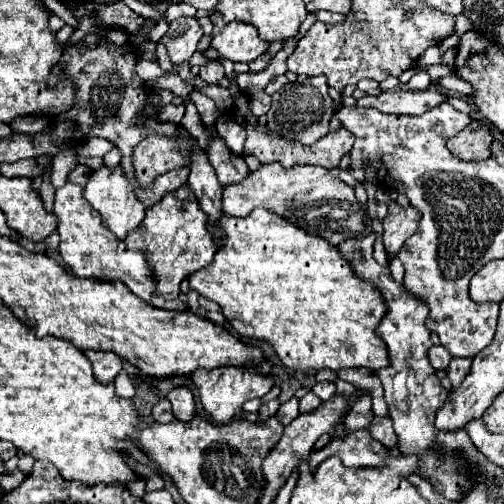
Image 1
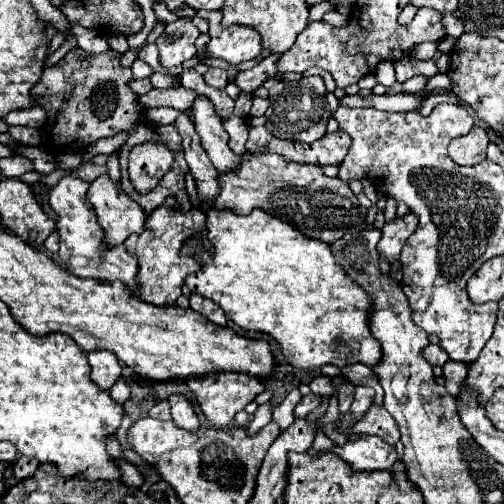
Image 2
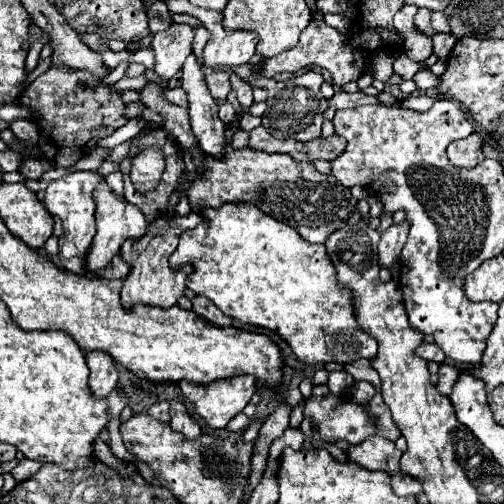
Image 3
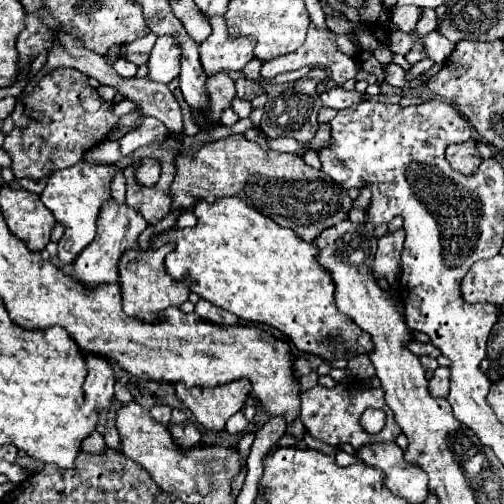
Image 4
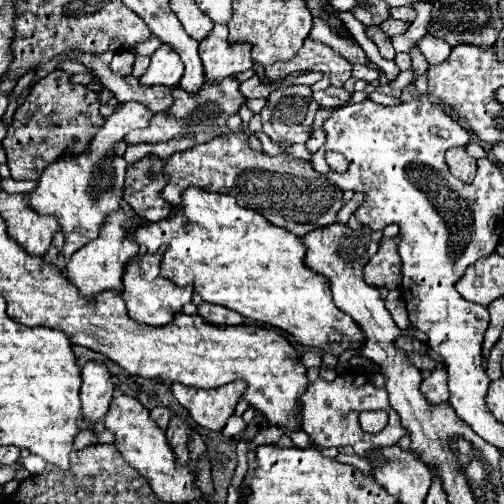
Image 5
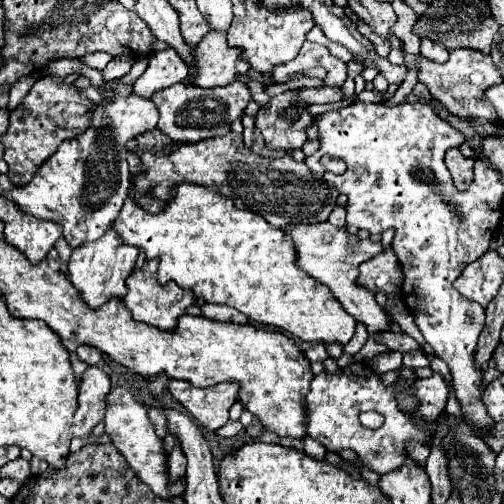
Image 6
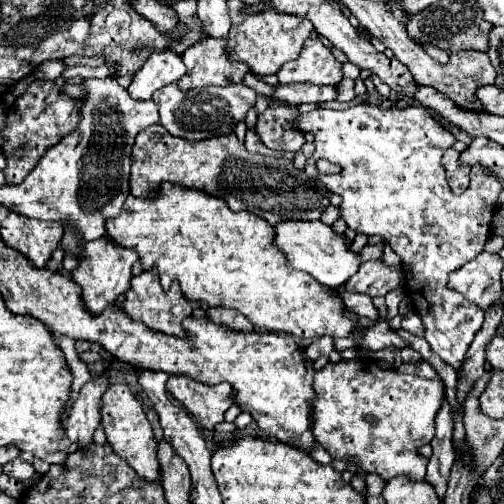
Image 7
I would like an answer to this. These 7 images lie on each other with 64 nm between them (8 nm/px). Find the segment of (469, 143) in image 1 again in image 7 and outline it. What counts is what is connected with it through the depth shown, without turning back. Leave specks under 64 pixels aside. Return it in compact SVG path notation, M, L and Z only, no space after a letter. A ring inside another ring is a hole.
M450 148L444 152L444 158L442 158L442 164L446 168L446 176L448 176L448 184L452 188L454 194L462 194L466 188L468 188L468 174L470 174L470 166L464 166L458 162L460 158L460 152Z

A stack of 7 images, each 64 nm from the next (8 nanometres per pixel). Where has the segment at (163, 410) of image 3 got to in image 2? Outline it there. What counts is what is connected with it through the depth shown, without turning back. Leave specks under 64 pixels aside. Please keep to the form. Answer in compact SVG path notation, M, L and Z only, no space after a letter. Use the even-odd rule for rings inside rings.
M162 400L162 402L158 402L150 412L150 418L158 418L158 420L170 420L172 416L170 416L170 404L168 404L168 400Z

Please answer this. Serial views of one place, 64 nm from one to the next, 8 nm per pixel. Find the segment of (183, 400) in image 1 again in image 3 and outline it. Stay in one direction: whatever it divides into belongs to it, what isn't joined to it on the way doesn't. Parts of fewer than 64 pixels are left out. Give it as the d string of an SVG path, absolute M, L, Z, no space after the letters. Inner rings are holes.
M178 398L170 402L170 414L172 414L172 422L170 422L170 426L172 426L176 432L184 434L188 440L198 438L198 436L202 434L200 424L188 414L184 402L180 402Z

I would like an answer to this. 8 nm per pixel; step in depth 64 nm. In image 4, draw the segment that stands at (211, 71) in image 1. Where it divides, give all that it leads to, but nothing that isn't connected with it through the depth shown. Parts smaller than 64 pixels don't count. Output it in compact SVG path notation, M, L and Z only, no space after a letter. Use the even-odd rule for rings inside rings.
M220 72L220 76L210 76L206 80L206 86L208 86L208 102L210 102L208 116L218 122L222 110L230 108L232 98L236 96L234 80L226 72Z

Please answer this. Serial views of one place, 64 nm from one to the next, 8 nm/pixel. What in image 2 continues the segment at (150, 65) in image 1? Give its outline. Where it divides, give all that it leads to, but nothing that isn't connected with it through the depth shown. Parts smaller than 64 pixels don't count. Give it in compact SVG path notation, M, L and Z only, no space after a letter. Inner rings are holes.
M140 58L134 60L134 64L132 64L132 74L134 74L134 78L150 78L152 72L154 72L154 70L152 70L144 60L140 60Z

